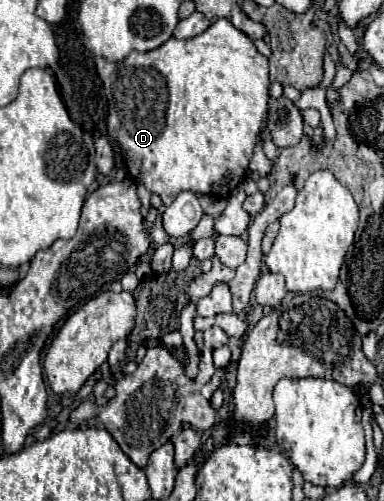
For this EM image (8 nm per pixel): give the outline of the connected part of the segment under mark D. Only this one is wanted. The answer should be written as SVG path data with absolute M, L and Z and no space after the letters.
M218 18L216 22L210 24L210 28L206 32L202 32L200 36L188 38L188 40L176 40L170 38L166 44L162 44L158 50L150 50L146 54L138 54L132 52L122 64L114 64L114 62L106 62L104 58L96 58L96 68L98 68L98 76L104 84L104 94L108 98L108 134L120 144L124 160L126 160L126 168L128 168L128 176L134 182L140 182L146 186L146 190L150 194L158 194L164 202L164 206L170 206L174 202L174 198L184 192L190 190L196 196L222 196L226 198L240 182L246 180L248 176L248 164L252 158L252 150L258 142L260 132L266 126L266 112L268 112L268 58L264 58L252 44L250 38L246 38L246 34L242 34L240 30L236 30L226 18Z

